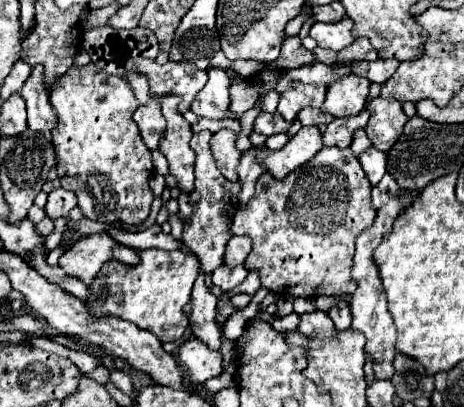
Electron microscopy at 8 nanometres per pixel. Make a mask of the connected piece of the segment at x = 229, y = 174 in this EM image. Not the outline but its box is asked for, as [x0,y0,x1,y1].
[211,128,241,182]

